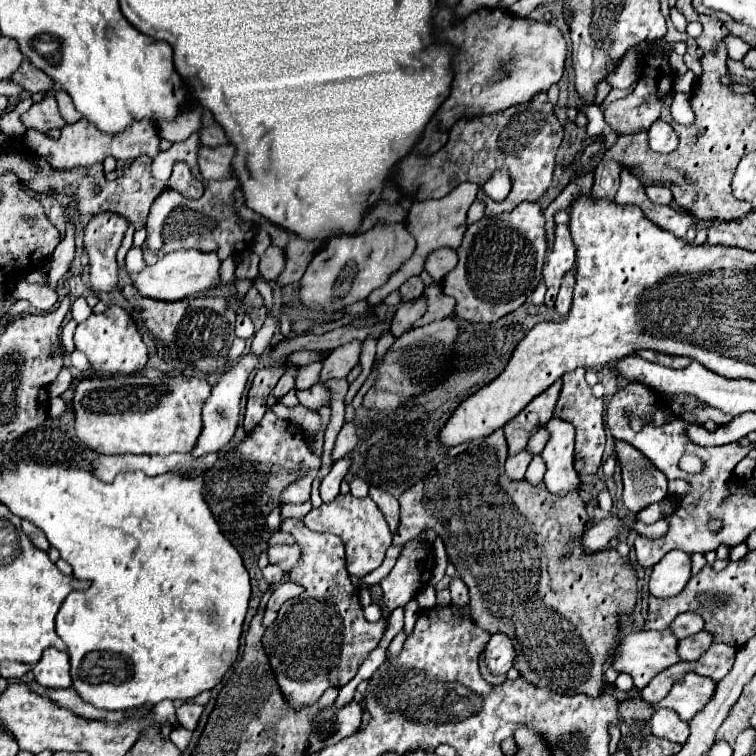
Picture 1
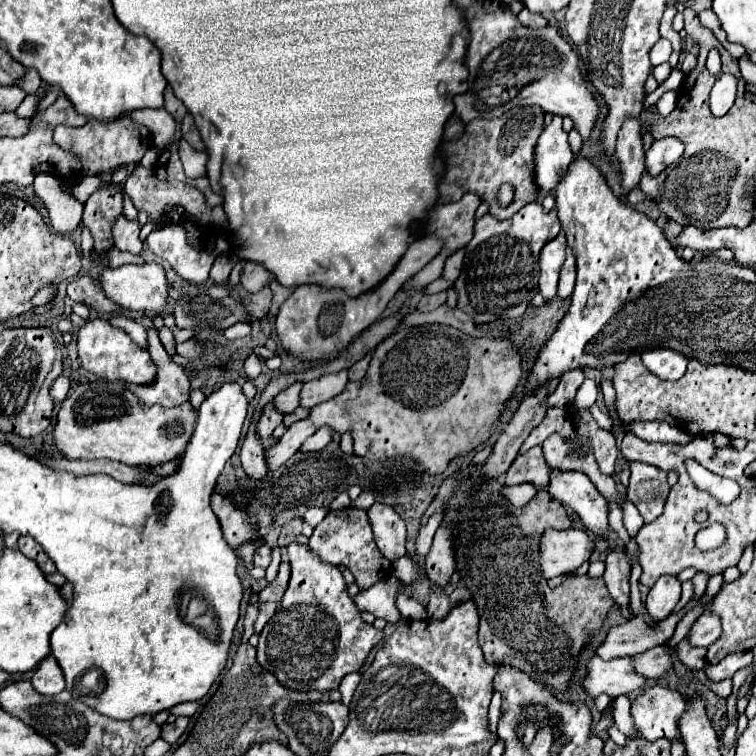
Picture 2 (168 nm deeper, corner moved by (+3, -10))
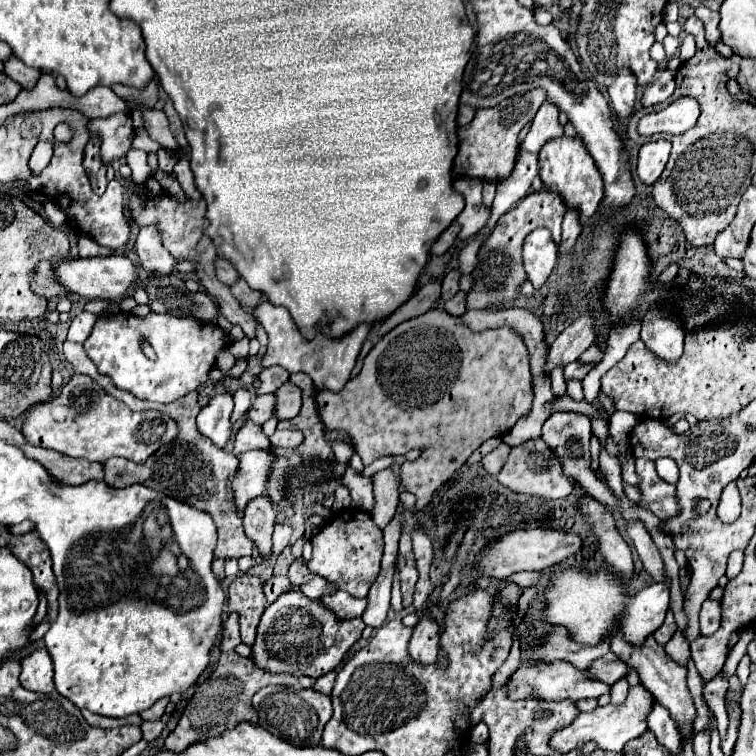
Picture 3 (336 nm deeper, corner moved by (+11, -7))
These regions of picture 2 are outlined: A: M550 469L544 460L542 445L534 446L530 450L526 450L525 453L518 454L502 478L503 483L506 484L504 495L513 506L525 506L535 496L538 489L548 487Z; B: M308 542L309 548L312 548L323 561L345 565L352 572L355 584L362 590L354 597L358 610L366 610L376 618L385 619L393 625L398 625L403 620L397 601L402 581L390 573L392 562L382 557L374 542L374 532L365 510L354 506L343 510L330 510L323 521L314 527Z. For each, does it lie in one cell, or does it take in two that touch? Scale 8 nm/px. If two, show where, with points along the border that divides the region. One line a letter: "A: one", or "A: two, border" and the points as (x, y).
A: two, border (506, 486), (522, 481), (530, 481), (537, 489)
B: two, border (390, 575), (376, 581), (362, 590)

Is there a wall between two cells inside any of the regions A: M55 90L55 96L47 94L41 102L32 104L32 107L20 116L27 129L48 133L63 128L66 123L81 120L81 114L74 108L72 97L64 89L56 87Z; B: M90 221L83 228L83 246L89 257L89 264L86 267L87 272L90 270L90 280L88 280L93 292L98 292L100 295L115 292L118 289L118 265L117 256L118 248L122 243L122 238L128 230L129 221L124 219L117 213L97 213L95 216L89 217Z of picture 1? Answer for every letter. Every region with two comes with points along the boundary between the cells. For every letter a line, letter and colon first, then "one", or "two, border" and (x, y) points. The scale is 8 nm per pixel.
A: two, border (55, 96), (58, 111), (67, 122)
B: one

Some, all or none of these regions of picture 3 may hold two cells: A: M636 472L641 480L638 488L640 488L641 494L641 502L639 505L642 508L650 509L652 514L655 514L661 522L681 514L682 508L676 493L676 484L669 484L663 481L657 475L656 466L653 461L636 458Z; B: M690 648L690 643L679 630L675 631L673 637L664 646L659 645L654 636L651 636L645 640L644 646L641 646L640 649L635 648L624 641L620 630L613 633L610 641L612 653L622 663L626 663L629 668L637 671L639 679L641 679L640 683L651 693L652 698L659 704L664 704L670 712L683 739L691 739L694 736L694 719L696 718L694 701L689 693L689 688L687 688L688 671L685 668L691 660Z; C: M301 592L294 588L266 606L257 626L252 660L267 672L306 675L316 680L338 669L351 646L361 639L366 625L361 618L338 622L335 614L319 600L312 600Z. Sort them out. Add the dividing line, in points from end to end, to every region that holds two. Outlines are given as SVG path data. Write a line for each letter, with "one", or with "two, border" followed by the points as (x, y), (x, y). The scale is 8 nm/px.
A: one
B: two, border (663, 646), (662, 648), (678, 664), (684, 666)
C: one

